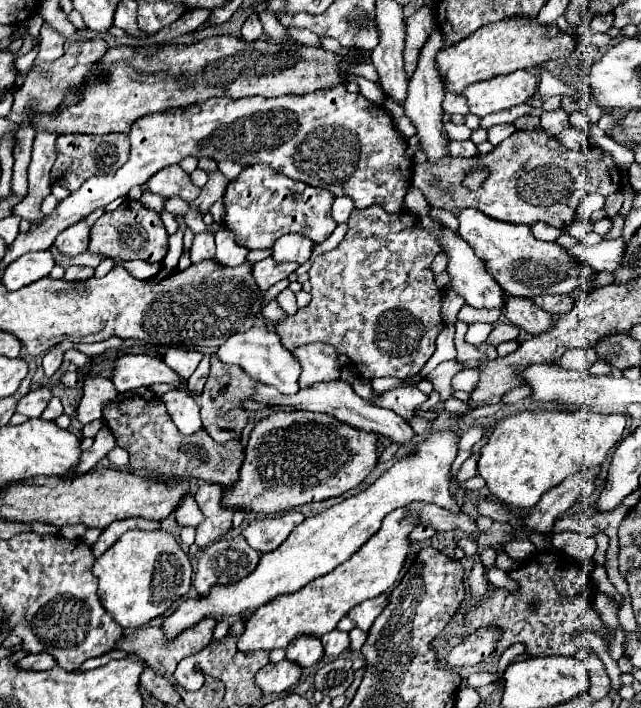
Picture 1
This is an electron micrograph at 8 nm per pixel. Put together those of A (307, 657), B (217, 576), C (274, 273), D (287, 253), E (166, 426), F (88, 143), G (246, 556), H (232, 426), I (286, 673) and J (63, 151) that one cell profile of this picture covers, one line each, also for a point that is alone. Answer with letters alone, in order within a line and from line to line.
A
B G
C
D
E
F J
H
I

